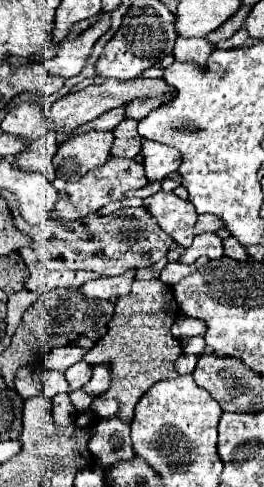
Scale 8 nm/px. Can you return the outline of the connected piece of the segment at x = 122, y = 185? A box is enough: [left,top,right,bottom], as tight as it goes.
[50,157,148,225]

